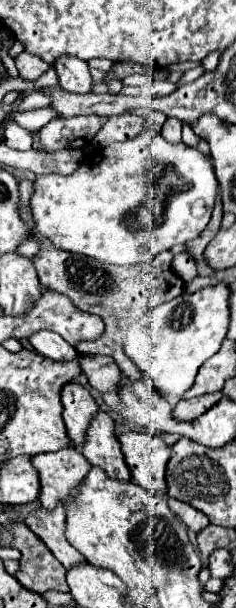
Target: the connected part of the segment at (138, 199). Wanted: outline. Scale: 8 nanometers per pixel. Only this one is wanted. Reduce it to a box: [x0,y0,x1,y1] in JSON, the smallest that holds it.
[30,129,218,265]

